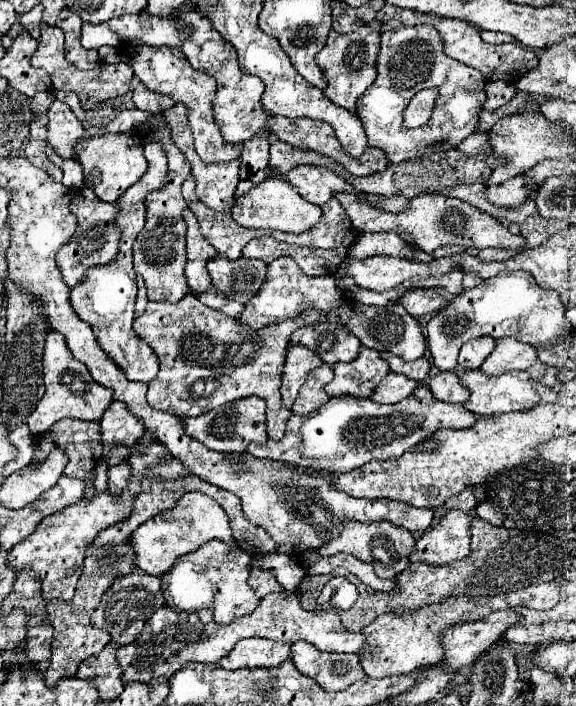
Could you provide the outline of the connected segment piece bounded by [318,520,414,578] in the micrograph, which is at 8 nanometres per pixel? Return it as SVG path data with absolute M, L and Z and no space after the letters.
M346 522L340 536L330 538L326 544L322 544L318 548L318 552L322 556L332 556L338 552L348 552L354 554L356 558L360 558L362 562L374 566L374 572L380 578L396 578L396 574L400 574L406 566L408 566L408 556L414 550L414 536L390 522Z

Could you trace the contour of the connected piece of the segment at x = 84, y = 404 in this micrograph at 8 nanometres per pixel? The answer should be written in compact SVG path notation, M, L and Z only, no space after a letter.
M52 330L48 332L48 336L46 336L46 348L44 348L44 362L42 364L44 364L44 386L46 386L46 394L36 404L36 410L28 416L28 428L30 428L30 432L34 436L44 434L54 422L58 422L62 418L78 418L78 420L94 420L94 422L98 422L98 418L104 416L104 412L108 410L108 406L114 400L112 398L112 390L108 390L106 386L100 386L98 382L92 380L88 368L70 354L70 350L68 350L62 334L52 332Z

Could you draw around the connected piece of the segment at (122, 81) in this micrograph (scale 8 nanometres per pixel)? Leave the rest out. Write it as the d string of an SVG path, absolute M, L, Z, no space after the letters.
M42 24L42 36L40 36L40 46L32 56L30 62L34 68L44 68L48 72L48 76L52 78L52 86L54 90L64 90L64 92L76 92L82 108L84 110L92 110L96 106L100 106L106 100L114 100L118 96L124 96L130 90L130 82L132 82L132 68L124 62L118 64L106 64L100 62L100 66L84 72L78 70L76 66L72 66L66 58L64 58L64 32L56 26L44 26Z

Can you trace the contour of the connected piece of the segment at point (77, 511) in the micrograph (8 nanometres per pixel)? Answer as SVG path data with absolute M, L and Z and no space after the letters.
M132 474L128 478L128 486L122 490L120 496L112 496L110 490L100 490L100 492L94 492L92 500L82 498L80 502L66 506L64 510L44 518L32 536L28 536L26 540L22 540L10 550L8 564L14 570L32 568L42 580L42 592L46 600L52 600L52 598L70 600L74 596L76 580L82 572L86 546L96 538L100 530L120 520L126 520L130 516L136 494L140 494L140 484L142 484L142 478Z

